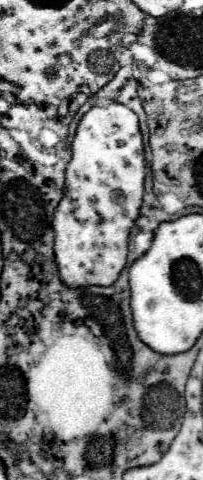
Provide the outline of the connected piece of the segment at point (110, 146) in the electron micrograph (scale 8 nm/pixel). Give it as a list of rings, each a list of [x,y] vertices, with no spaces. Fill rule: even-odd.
[[[119,102],[93,106],[77,126],[71,152],[73,156],[67,166],[65,196],[59,202],[53,216],[55,262],[59,266],[61,280],[71,288],[93,286],[93,284],[111,286],[125,266],[129,234],[139,216],[141,198],[143,198],[143,180],[145,180],[147,162],[143,156],[143,138],[137,114]]]

